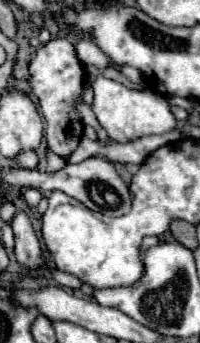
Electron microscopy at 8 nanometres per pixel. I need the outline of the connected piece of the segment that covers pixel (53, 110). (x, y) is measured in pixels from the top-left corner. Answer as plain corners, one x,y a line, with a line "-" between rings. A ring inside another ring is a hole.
54,38
48,44
42,44
30,62
30,90
38,98
40,114
46,120
47,150
57,154
66,162
78,148
78,142
84,132
84,124
76,110
76,104
82,102
84,82
86,82
86,72
76,56
70,38

